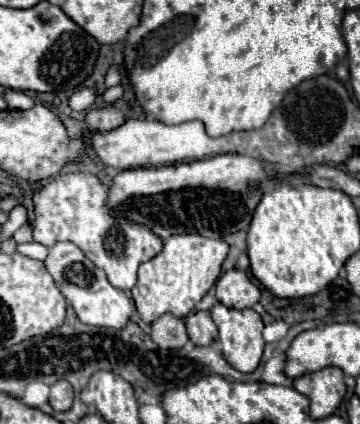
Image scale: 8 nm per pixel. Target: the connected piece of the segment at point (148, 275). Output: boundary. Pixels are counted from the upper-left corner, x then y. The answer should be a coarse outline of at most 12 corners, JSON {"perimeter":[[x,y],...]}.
{"perimeter":[[169,237],[139,267],[139,317],[187,317],[215,285],[229,245]]}

